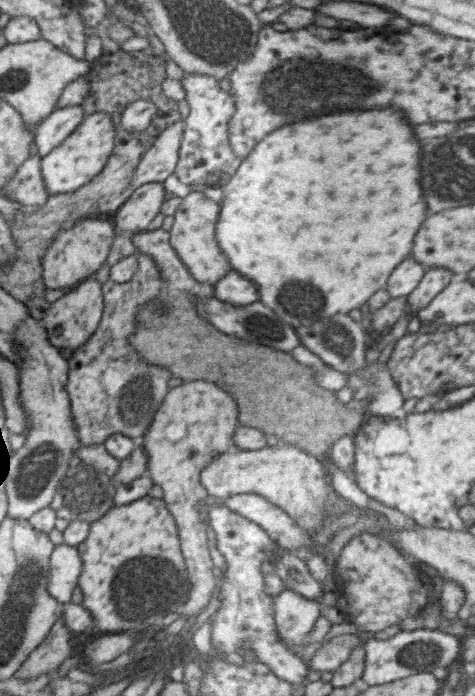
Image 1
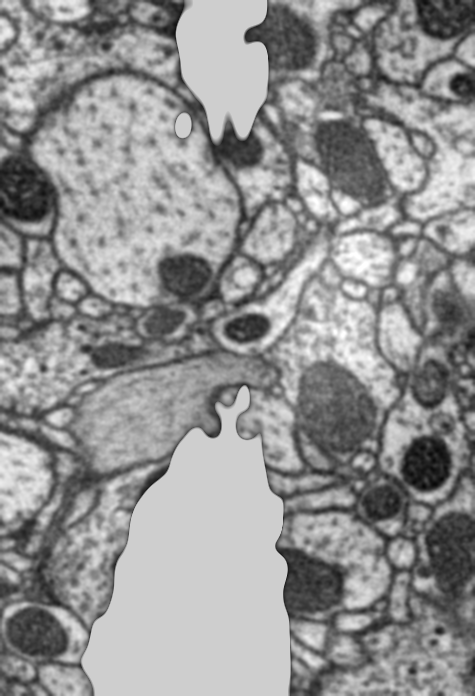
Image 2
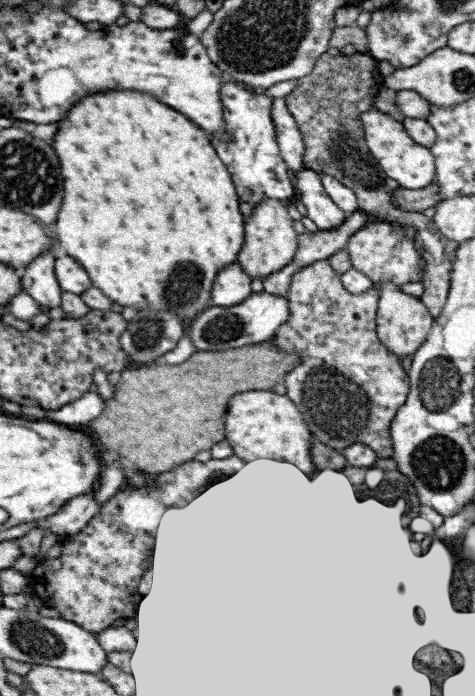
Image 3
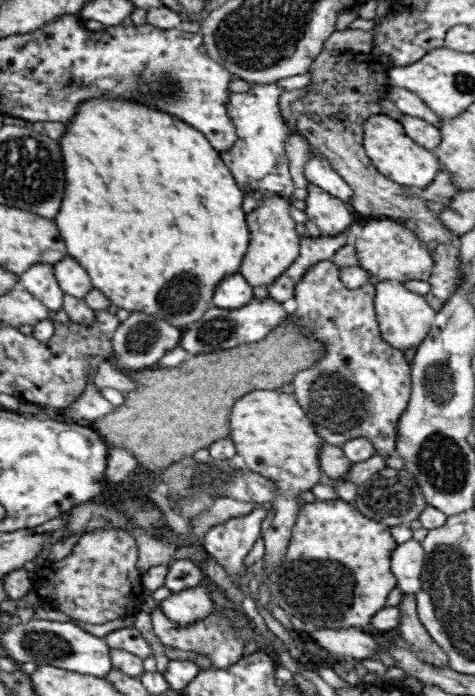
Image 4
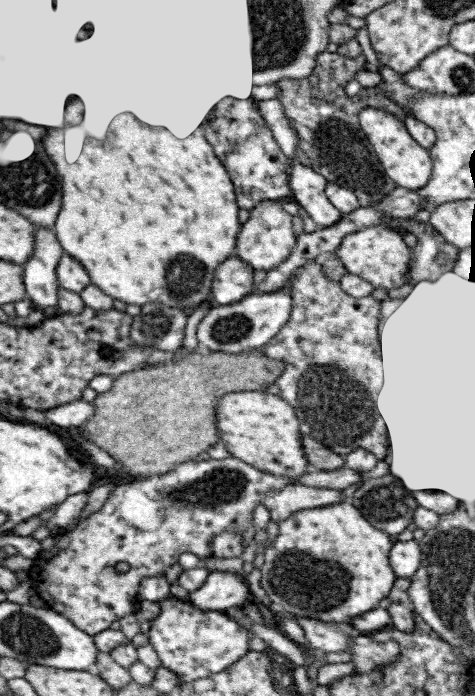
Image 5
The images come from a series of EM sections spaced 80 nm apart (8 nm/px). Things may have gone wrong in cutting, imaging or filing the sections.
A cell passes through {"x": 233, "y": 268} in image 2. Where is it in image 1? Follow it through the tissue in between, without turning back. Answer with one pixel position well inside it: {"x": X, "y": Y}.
{"x": 235, "y": 289}

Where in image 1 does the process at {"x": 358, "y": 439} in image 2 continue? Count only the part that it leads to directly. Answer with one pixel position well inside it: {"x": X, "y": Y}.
{"x": 110, "y": 389}

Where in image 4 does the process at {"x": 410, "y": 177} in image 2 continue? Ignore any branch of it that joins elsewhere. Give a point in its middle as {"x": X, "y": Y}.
{"x": 392, "y": 152}

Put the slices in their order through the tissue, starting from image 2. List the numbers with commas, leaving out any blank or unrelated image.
2, 5, 3, 4, 1

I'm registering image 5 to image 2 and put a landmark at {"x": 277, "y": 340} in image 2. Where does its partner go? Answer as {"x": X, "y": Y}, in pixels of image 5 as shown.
{"x": 270, "y": 341}

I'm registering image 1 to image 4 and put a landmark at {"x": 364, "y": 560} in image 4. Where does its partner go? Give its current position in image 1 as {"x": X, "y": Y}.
{"x": 109, "y": 559}

